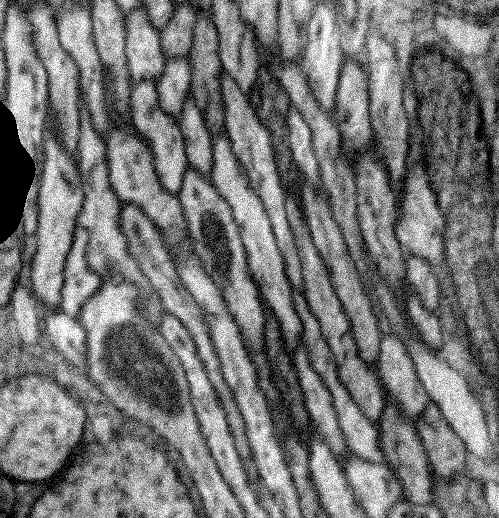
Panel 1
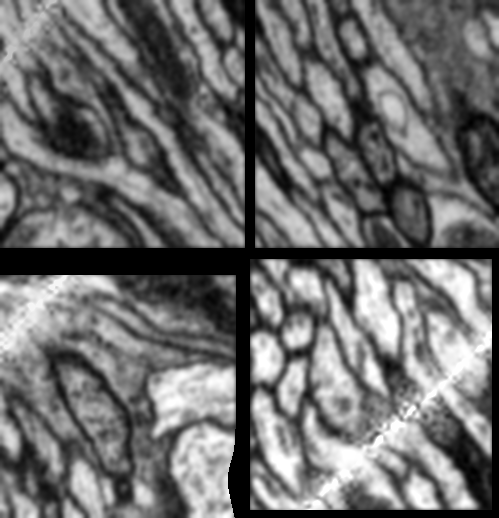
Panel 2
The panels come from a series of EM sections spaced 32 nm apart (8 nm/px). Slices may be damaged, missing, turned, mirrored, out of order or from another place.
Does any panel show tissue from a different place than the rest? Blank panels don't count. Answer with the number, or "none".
none

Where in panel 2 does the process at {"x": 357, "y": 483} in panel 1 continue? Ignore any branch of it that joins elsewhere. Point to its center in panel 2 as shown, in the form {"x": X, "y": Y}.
{"x": 339, "y": 206}

